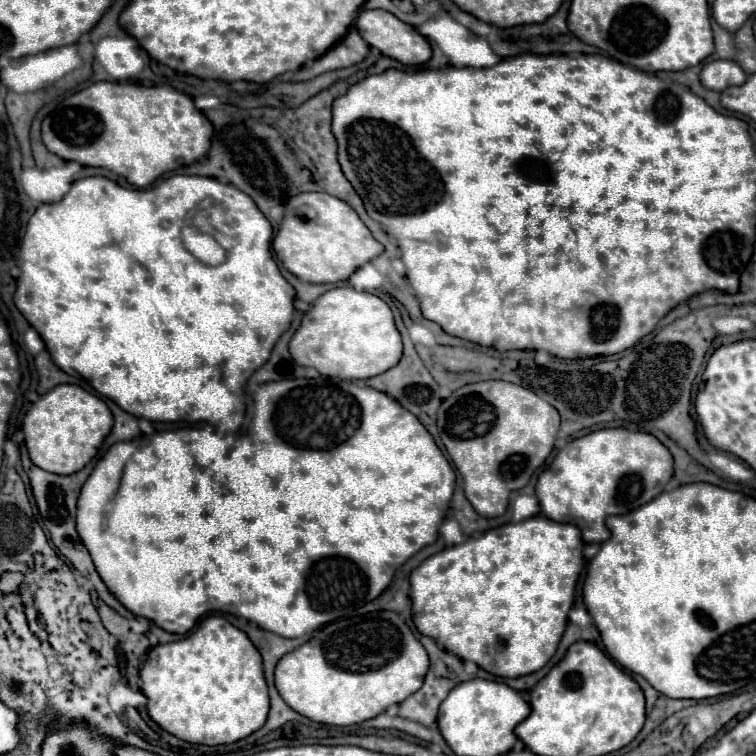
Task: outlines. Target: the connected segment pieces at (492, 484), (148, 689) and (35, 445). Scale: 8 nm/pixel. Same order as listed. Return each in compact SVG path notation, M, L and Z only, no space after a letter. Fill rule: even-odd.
M487 380L465 384L437 410L439 436L463 476L465 496L483 518L505 514L509 494L523 488L545 464L559 432L559 414L551 404L523 386Z
M207 616L187 638L151 648L141 666L141 692L147 696L149 716L165 732L191 744L217 746L237 742L259 730L267 720L269 704L261 656L247 634L229 624L223 616Z
M77 384L55 386L53 390L43 394L23 418L25 444L31 462L53 474L79 472L87 462L95 458L111 426L113 416L107 404Z

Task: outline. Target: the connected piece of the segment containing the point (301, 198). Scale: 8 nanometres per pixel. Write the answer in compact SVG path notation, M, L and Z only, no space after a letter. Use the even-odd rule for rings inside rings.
M303 192L285 204L285 216L273 238L273 250L281 264L311 284L335 284L347 280L359 266L383 252L357 212L343 200L325 192Z

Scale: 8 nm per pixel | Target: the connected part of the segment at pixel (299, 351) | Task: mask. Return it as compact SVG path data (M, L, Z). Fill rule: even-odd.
M333 288L303 314L301 326L289 340L289 352L299 366L315 368L321 376L367 380L393 368L401 360L403 344L391 308L379 296L353 288Z

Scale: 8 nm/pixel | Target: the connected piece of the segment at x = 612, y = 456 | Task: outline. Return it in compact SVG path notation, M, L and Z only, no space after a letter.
M603 428L571 440L539 474L535 494L547 518L575 524L585 544L601 544L611 536L605 526L607 516L627 514L651 502L669 486L671 478L673 458L655 436Z

